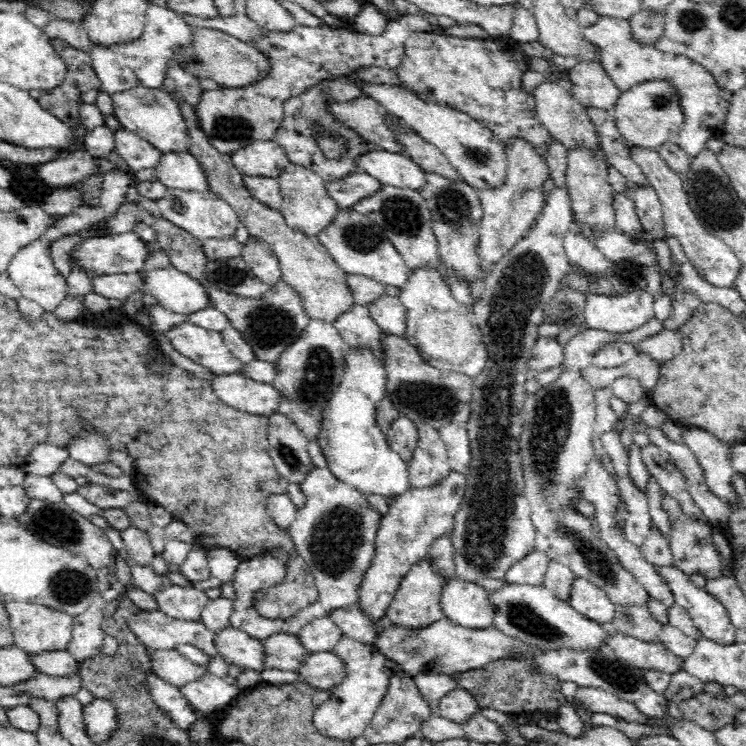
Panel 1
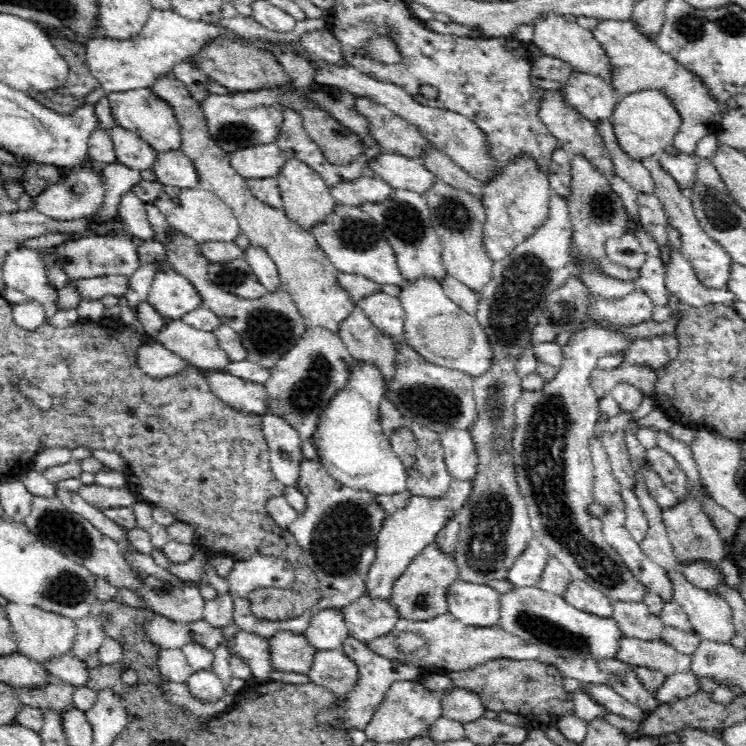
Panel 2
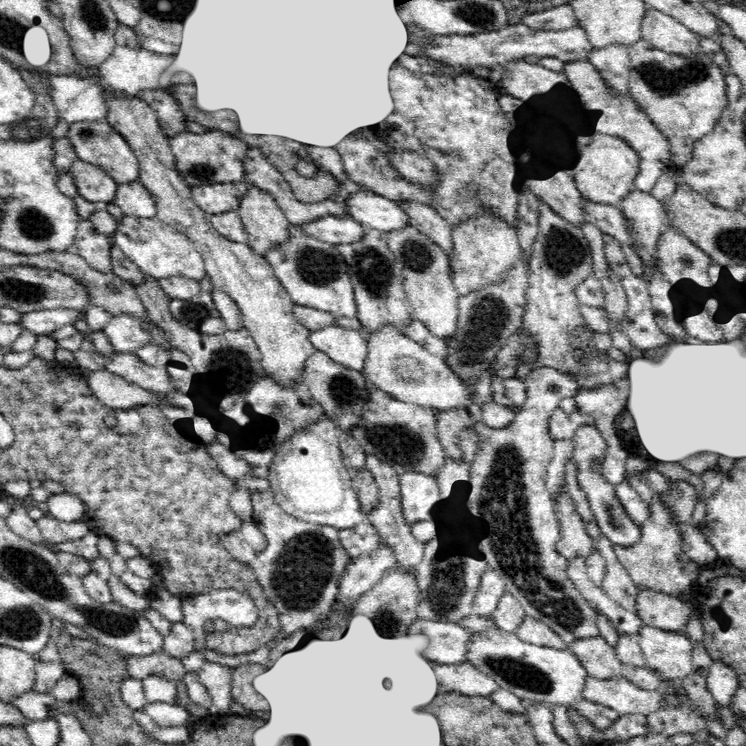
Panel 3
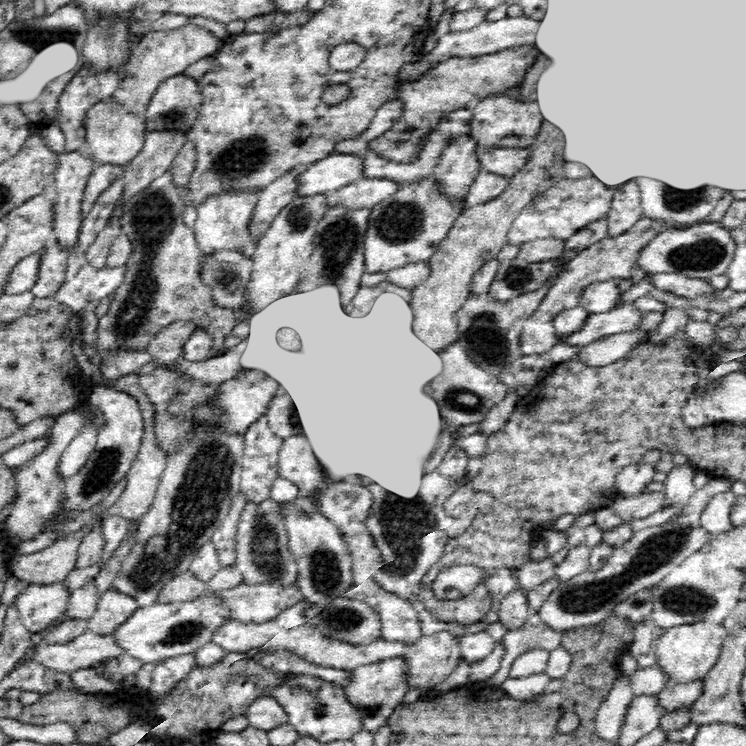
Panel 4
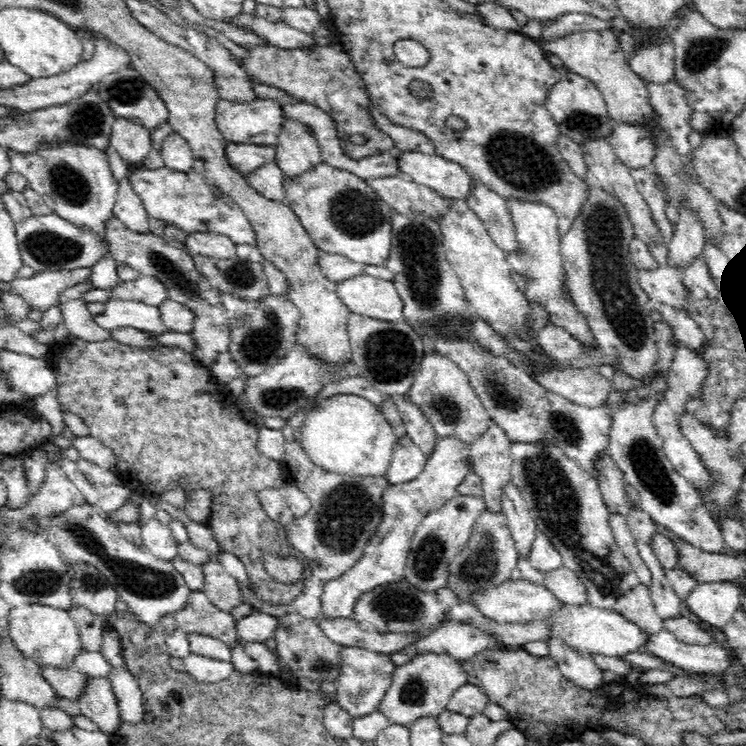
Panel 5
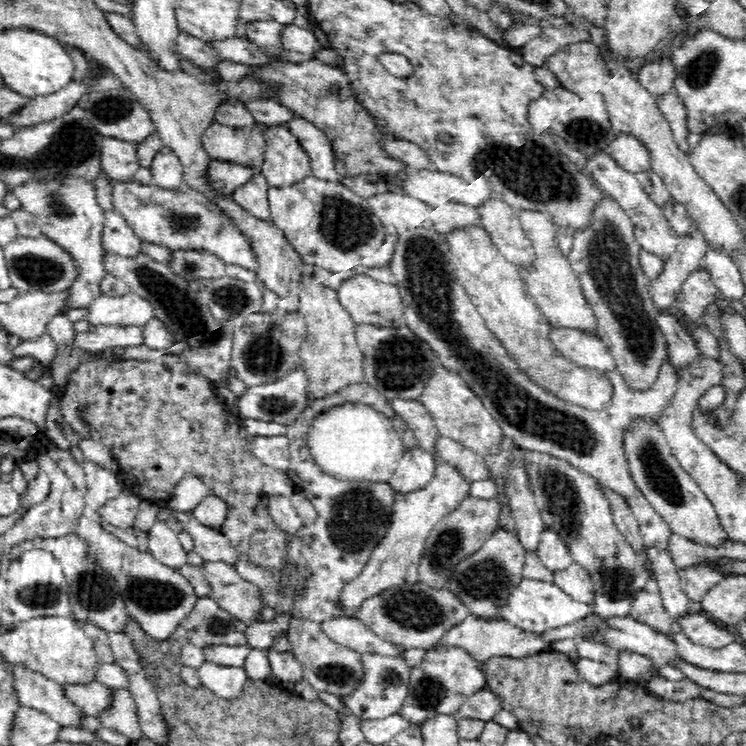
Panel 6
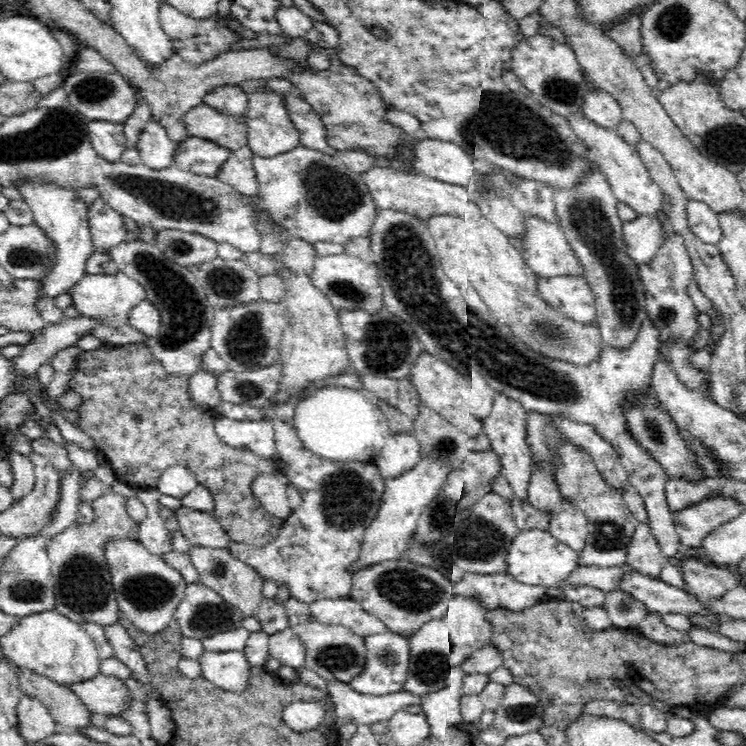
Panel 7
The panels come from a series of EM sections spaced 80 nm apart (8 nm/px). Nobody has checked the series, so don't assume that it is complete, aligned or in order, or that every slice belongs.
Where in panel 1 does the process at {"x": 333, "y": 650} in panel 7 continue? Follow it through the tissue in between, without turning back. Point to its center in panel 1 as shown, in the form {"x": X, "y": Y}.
{"x": 282, "y": 651}

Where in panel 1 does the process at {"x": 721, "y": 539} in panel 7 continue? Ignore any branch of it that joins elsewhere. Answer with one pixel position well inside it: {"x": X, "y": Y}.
{"x": 712, "y": 619}

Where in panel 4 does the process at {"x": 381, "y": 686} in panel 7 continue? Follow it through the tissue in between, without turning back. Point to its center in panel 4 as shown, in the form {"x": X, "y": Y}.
{"x": 375, "y": 690}

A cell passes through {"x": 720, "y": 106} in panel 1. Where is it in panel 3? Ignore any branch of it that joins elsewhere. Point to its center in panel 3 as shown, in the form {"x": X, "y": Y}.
{"x": 609, "y": 112}

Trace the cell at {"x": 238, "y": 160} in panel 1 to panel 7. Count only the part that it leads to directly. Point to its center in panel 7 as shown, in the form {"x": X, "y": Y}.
{"x": 200, "y": 156}

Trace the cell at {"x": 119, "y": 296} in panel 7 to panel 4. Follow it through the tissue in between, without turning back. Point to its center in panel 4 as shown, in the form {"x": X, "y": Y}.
{"x": 598, "y": 297}

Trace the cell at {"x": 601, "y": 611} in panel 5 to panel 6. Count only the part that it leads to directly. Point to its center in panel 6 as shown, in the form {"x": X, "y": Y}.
{"x": 623, "y": 633}

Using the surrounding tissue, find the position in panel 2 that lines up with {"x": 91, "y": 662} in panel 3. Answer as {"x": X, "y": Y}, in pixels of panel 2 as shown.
{"x": 133, "y": 630}

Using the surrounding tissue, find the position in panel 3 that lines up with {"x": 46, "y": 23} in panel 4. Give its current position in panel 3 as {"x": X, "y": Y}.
{"x": 672, "y": 68}

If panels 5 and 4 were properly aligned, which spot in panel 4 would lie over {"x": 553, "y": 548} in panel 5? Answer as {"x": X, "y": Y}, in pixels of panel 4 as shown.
{"x": 197, "y": 549}

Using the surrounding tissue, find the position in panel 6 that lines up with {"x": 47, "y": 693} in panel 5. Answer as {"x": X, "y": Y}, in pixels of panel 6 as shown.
{"x": 59, "y": 703}

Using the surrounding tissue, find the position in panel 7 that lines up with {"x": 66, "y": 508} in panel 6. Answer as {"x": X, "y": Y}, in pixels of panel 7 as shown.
{"x": 55, "y": 502}

